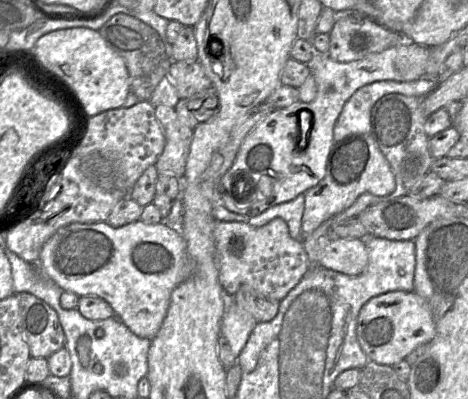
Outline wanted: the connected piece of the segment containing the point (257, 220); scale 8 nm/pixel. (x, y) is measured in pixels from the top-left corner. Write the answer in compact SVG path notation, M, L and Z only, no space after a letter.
M301 194L292 201L273 206L258 216L248 219L252 227L262 227L275 218L282 219L288 226L290 236L296 241L303 241L301 232L305 196Z

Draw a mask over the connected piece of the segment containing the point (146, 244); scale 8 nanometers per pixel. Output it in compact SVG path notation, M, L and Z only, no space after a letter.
M140 220L119 228L113 228L106 222L73 223L62 227L43 245L38 267L63 291L79 297L97 296L103 299L133 334L148 340L157 335L163 324L172 291L194 273L194 264L178 228L164 222L145 224Z

